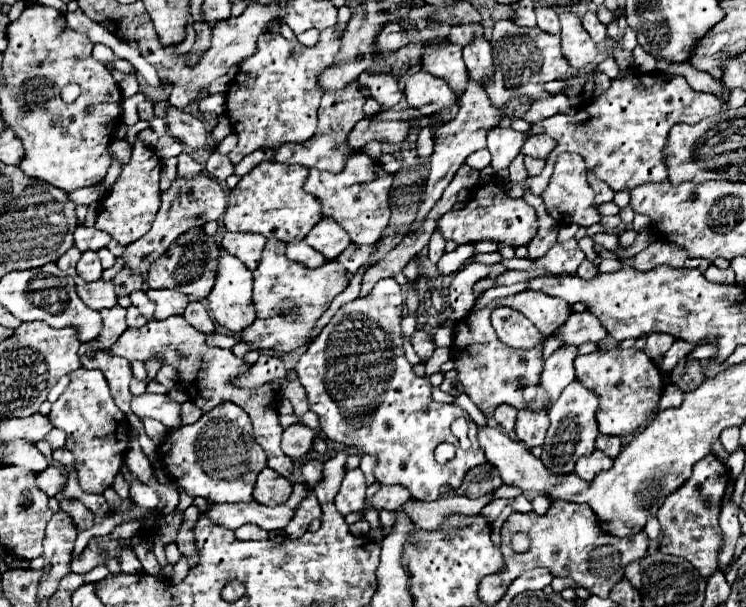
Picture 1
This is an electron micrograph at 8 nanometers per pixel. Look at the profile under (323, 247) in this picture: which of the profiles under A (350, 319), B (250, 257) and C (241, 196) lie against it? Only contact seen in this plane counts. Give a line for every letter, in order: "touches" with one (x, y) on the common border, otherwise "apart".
A: apart
B: apart
C: touches (311, 228)

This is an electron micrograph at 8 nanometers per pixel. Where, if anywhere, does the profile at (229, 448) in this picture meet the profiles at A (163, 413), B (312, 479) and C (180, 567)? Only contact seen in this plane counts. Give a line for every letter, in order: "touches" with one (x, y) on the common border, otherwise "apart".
A: touches (174, 428)
B: apart
C: apart

